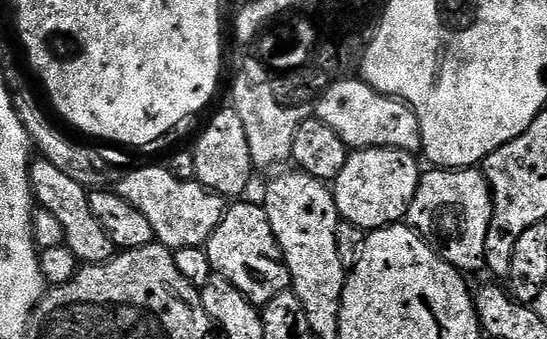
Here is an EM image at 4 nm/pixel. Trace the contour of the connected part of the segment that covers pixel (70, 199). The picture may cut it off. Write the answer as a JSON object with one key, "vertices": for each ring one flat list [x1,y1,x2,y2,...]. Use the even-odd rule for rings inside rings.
{"vertices":[[43,159,33,160,30,172,35,204,41,209,50,211,50,215,54,215,58,219,58,223,62,223,64,244,74,254,77,262,84,265,97,265,103,261,109,261,114,256,114,246,110,235,106,235,106,231,102,231,102,223,98,223,98,219,94,219,94,215,90,211,89,190,74,179,70,179,70,175,58,171,58,167,54,167,54,163]]}

